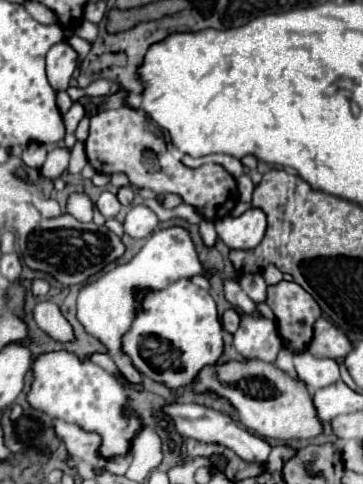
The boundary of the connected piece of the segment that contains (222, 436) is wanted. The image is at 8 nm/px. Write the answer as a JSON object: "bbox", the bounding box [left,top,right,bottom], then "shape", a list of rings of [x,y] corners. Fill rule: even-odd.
{"bbox":[161,402,271,464],"shape":[[[173,402],[173,404],[163,406],[161,414],[175,426],[179,436],[193,438],[193,440],[199,440],[199,442],[223,444],[223,446],[231,448],[245,462],[255,462],[257,464],[257,462],[265,462],[269,458],[271,444],[265,438],[245,430],[243,426],[237,426],[227,414],[221,414],[217,410],[211,410],[211,408],[205,408],[205,406],[199,406],[199,404],[183,404],[183,402]]]}

